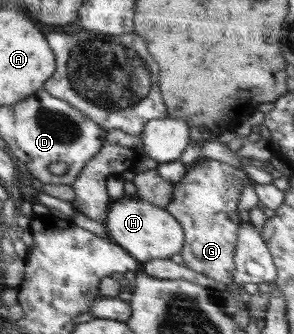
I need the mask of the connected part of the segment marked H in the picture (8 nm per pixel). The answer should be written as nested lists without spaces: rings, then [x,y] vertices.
[[[124,196],[113,200],[106,214],[106,221],[110,239],[142,263],[154,260],[155,257],[170,258],[175,253],[180,253],[185,245],[185,232],[181,222],[168,210],[141,198]]]

